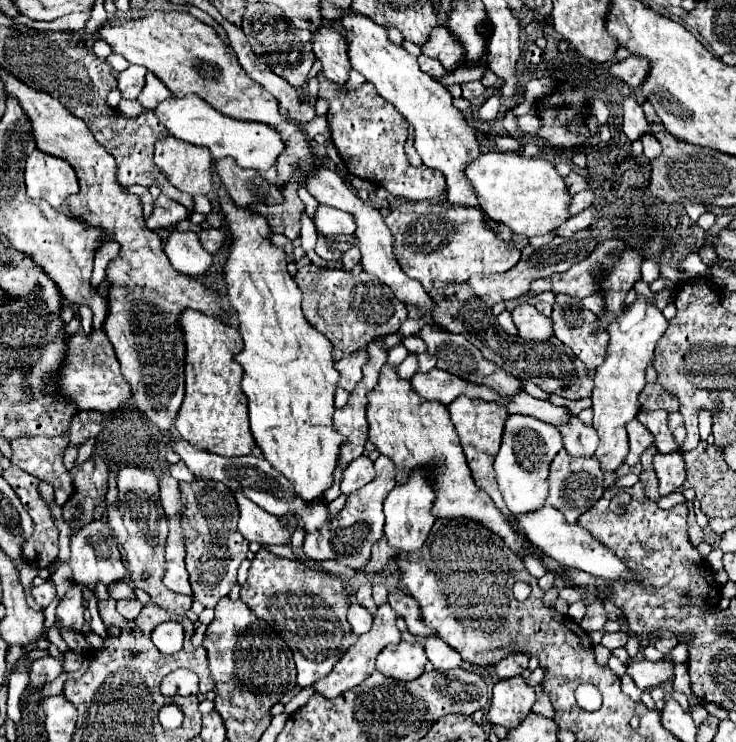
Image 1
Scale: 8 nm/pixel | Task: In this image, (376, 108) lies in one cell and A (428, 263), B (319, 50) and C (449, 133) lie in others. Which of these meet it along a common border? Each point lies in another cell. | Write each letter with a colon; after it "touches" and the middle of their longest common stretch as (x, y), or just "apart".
A: touches (424, 200)
B: touches (330, 81)
C: touches (388, 101)

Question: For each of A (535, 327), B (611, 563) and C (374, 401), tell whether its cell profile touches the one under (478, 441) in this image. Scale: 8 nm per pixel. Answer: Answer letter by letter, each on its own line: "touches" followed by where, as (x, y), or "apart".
A: apart
B: touches (520, 526)
C: touches (474, 479)

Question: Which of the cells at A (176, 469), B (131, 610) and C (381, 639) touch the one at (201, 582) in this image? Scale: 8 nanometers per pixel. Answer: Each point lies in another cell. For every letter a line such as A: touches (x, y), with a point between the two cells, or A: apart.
A: touches (187, 481)
B: apart
C: apart

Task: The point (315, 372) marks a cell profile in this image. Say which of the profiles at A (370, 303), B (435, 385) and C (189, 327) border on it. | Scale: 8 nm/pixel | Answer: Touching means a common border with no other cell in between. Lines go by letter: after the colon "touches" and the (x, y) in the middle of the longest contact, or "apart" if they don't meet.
A: touches (310, 323)
B: apart
C: touches (242, 388)

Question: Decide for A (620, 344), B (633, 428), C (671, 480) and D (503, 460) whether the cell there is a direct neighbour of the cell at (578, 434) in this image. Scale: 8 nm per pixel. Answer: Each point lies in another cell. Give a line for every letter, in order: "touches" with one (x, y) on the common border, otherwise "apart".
A: touches (598, 439)
B: apart
C: apart
D: touches (559, 436)

